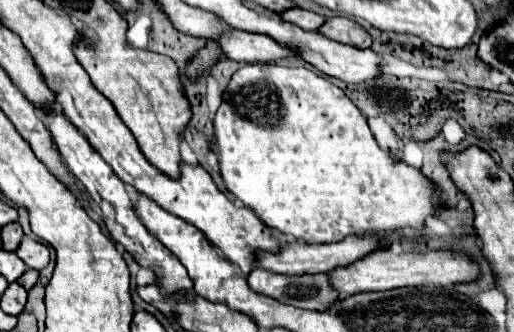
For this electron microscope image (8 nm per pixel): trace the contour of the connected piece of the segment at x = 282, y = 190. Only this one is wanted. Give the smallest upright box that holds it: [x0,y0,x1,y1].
[211,64,443,244]

